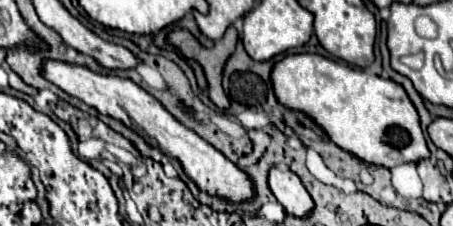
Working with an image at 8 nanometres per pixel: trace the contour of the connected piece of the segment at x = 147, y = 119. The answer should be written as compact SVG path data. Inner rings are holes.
M46 62L44 76L52 84L56 84L60 90L64 90L66 94L86 102L88 106L96 108L100 114L106 114L106 116L112 116L114 120L120 120L124 126L138 132L146 140L146 144L162 150L166 156L172 156L174 160L178 160L184 174L190 176L190 180L196 182L196 186L202 192L206 192L208 196L216 196L216 198L222 198L232 204L240 204L240 202L252 200L256 196L254 182L244 170L240 170L234 162L230 162L222 152L218 152L214 146L210 146L198 134L184 128L148 92L144 92L132 80L118 78L118 76L94 74L84 66L64 64L64 62Z

